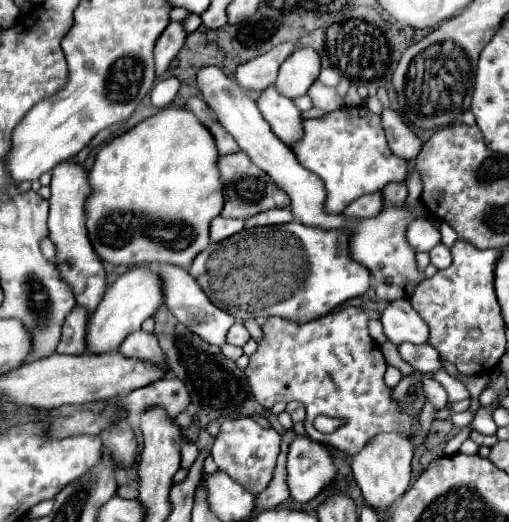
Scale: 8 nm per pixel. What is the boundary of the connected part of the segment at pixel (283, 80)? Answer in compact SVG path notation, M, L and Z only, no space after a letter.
M296 48L280 66L276 88L288 98L308 92L320 74L320 56L312 48Z

